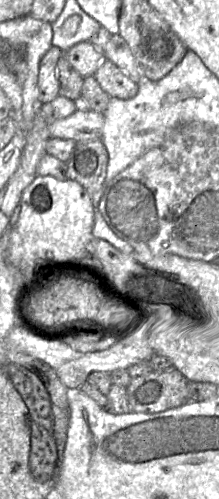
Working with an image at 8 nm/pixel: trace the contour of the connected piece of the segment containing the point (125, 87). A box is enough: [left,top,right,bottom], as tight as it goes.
[93,58,138,99]

